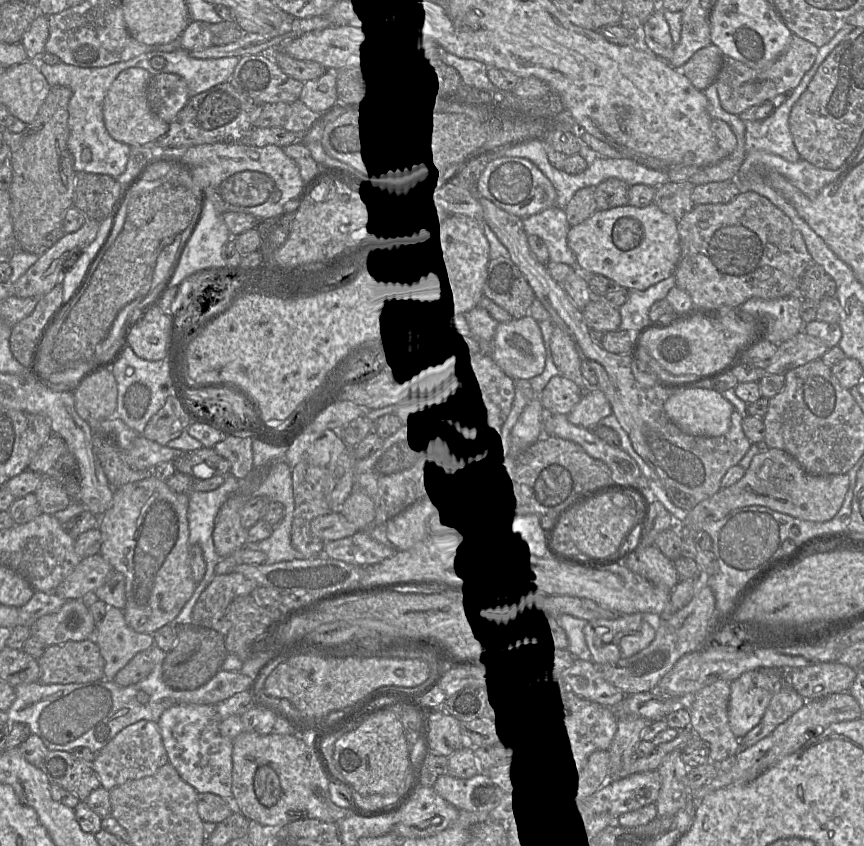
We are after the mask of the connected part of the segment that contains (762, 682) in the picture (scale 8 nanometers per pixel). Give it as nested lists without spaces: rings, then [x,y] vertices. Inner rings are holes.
[[[759,668],[747,671],[731,681],[728,721],[738,739],[761,721],[776,690],[776,683],[782,679],[782,669]]]

